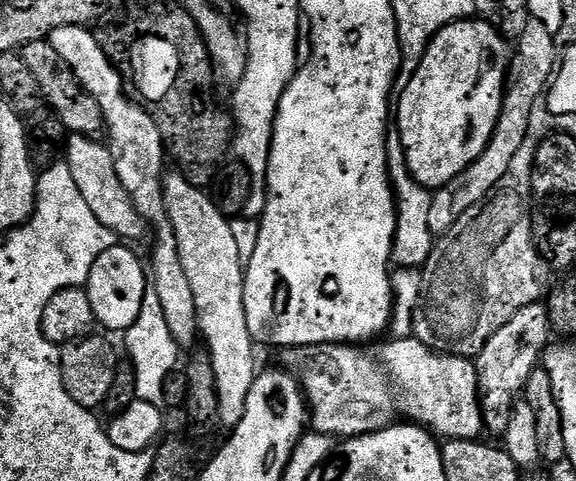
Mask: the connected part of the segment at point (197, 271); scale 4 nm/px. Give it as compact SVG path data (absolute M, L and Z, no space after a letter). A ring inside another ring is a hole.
M179 174L164 176L164 207L176 234L182 267L194 289L199 334L208 342L206 350L214 365L220 410L218 419L225 423L225 428L231 429L240 424L242 413L246 413L247 398L258 374L258 347L248 328L244 304L246 260L239 256L229 216L220 210L219 202L213 196L211 199L205 188L197 187L187 174Z

